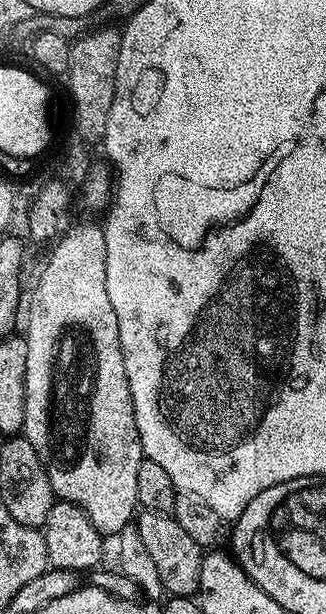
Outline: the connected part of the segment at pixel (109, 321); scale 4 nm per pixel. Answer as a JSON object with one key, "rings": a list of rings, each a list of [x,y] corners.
{"rings":[[[100,223],[81,224],[64,233],[52,245],[53,253],[33,288],[33,297],[28,297],[27,312],[29,308],[29,325],[23,329],[23,335],[27,342],[27,418],[23,435],[35,446],[35,454],[43,462],[47,470],[47,478],[53,487],[53,494],[57,500],[66,500],[75,506],[79,506],[91,518],[91,522],[102,534],[118,534],[134,519],[139,505],[135,494],[135,473],[139,471],[139,462],[143,459],[139,430],[135,426],[135,414],[131,402],[131,386],[127,382],[127,370],[123,366],[123,354],[119,342],[119,322],[115,318],[115,310],[111,310],[111,298],[107,298],[107,242],[105,241],[105,229]]]}

